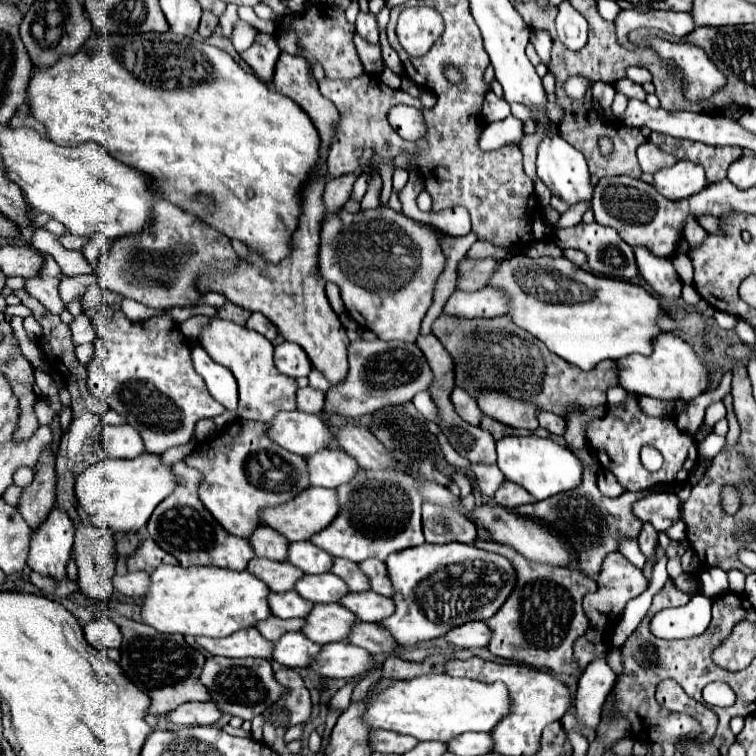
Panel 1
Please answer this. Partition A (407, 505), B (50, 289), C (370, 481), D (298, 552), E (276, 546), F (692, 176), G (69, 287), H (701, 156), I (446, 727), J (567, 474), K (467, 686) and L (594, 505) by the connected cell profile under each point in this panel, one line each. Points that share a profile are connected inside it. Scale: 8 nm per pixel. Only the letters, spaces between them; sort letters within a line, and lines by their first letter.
A C
B
D
E
F
G
H
I K
J
L

